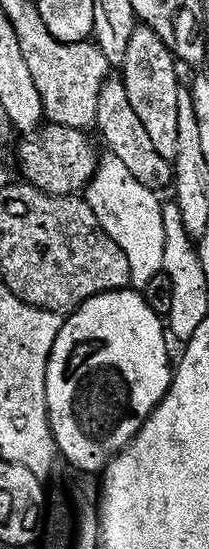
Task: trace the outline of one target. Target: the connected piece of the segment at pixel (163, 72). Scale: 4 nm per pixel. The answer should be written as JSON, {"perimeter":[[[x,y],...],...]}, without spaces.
{"perimeter":[[[145,25],[137,26],[127,48],[126,59],[122,66],[122,80],[127,89],[131,106],[138,113],[142,125],[149,132],[153,146],[162,158],[174,163],[181,158],[184,134],[178,131],[178,101],[182,90],[178,84],[178,63],[161,37]]]}

